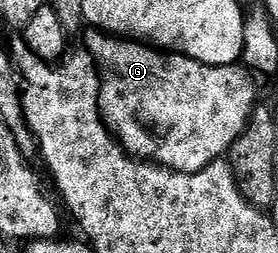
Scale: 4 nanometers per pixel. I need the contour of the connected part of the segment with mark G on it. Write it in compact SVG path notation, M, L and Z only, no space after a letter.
M96 29L86 30L84 35L84 50L97 62L101 73L101 120L130 155L183 173L195 173L216 159L228 156L258 102L257 79L252 71L244 65L203 65L186 55L166 53L152 45Z

